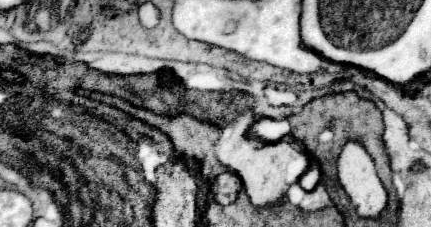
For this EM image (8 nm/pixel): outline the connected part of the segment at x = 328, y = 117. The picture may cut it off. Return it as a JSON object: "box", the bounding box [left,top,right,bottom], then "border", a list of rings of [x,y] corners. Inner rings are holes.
{"box":[288,91,384,159],"border":[[[354,91],[348,93],[332,93],[318,97],[304,105],[304,109],[292,117],[288,117],[292,125],[292,135],[300,143],[304,143],[306,151],[318,159],[318,153],[338,153],[346,141],[358,139],[366,145],[366,149],[376,149],[376,153],[384,153],[384,143],[382,143],[382,133],[384,133],[384,123],[378,107],[368,101],[358,97]],[[324,129],[332,131],[332,141],[322,143],[318,137]]]}

